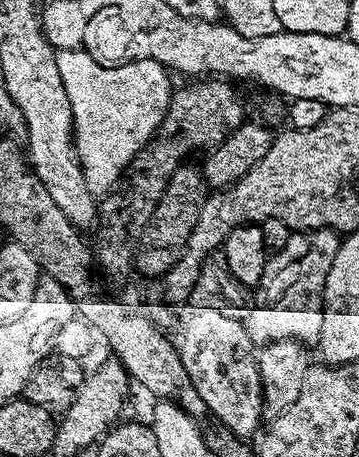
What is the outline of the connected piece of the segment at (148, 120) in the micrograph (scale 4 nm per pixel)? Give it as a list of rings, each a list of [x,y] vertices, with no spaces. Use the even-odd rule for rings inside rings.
[[[80,48],[63,49],[57,52],[59,78],[63,78],[63,86],[69,95],[73,111],[73,146],[83,170],[83,178],[87,190],[95,198],[108,196],[121,183],[129,164],[138,152],[153,139],[153,133],[160,126],[171,103],[170,73],[159,61],[136,60],[121,67],[104,68]]]

